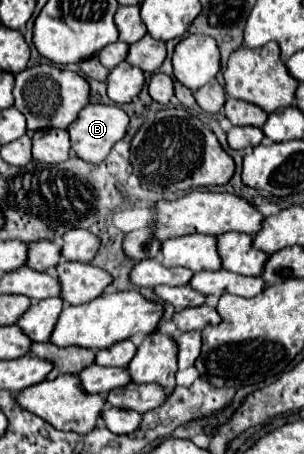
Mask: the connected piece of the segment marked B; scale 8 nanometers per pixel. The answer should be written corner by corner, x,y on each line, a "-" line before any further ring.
87,104
75,124
67,128
71,150
85,162
101,164
115,142
119,142
129,126
129,116
119,106

